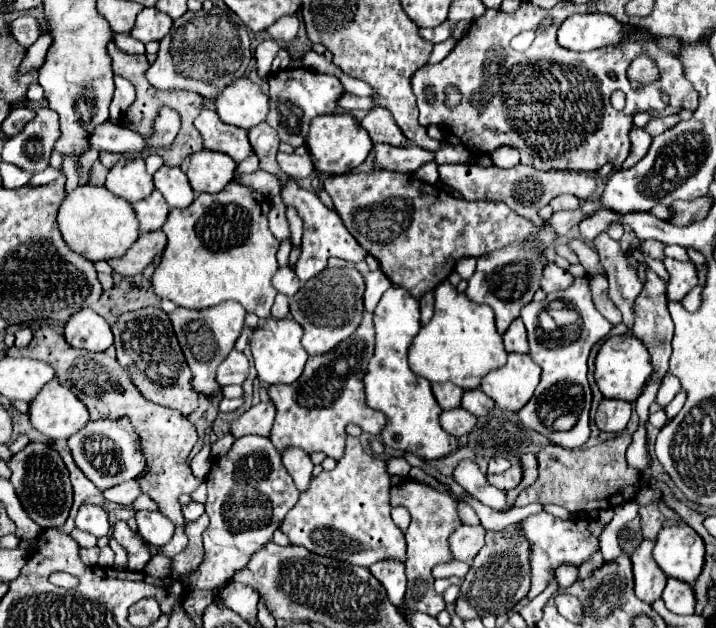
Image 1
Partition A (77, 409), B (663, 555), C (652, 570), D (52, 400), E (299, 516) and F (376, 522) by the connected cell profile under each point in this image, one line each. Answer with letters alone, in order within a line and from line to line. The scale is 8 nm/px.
A D
B
C
E F

